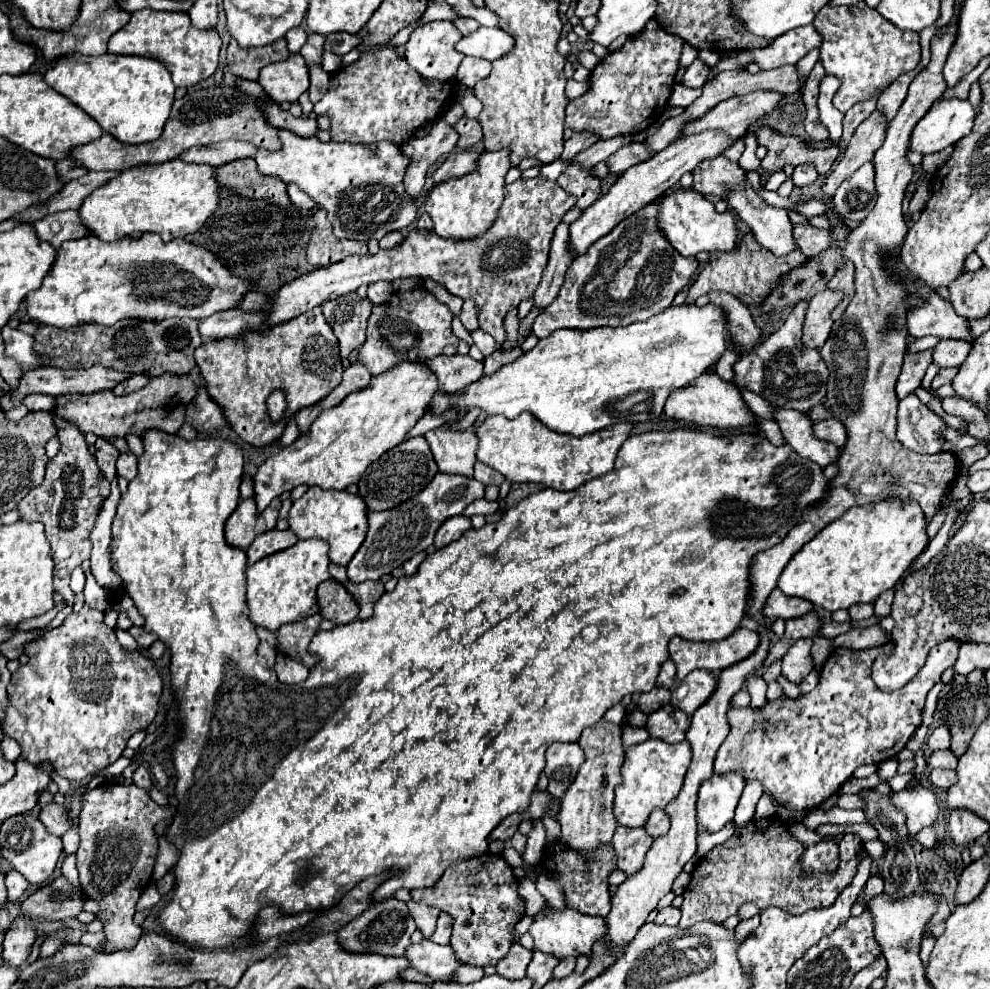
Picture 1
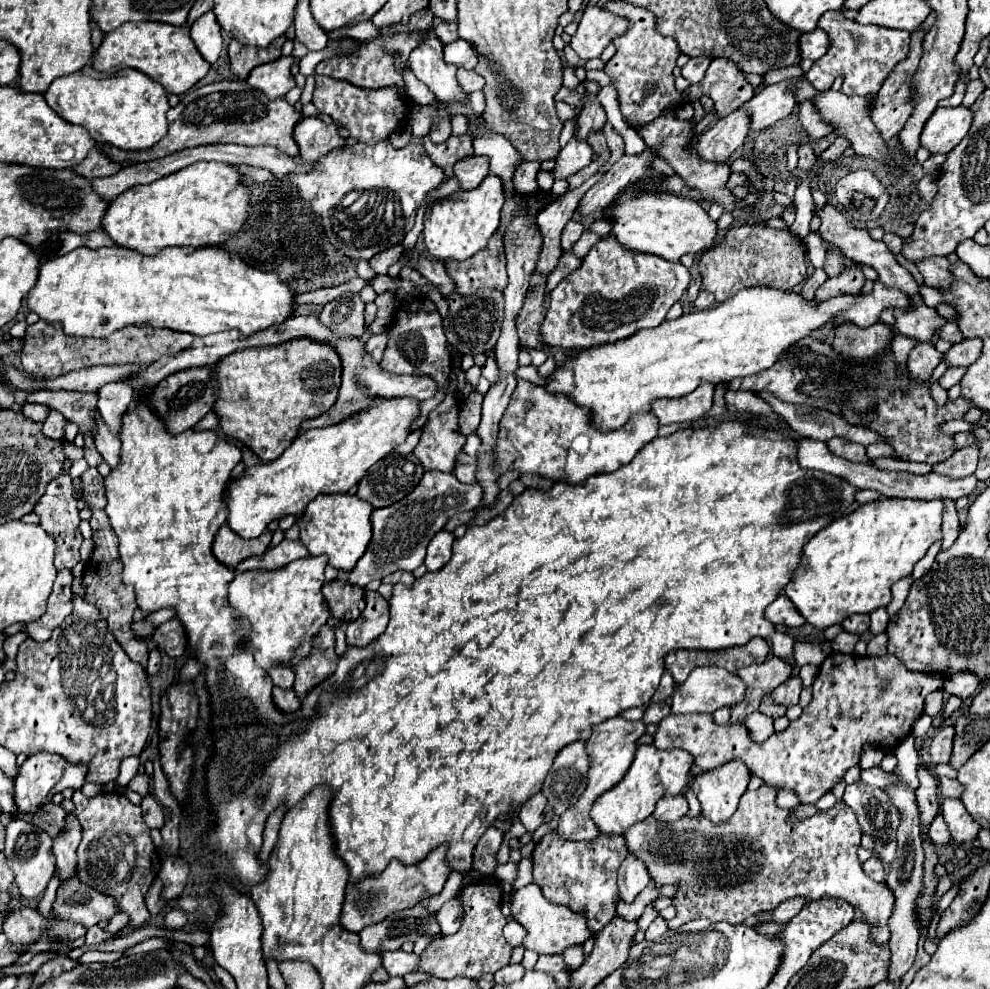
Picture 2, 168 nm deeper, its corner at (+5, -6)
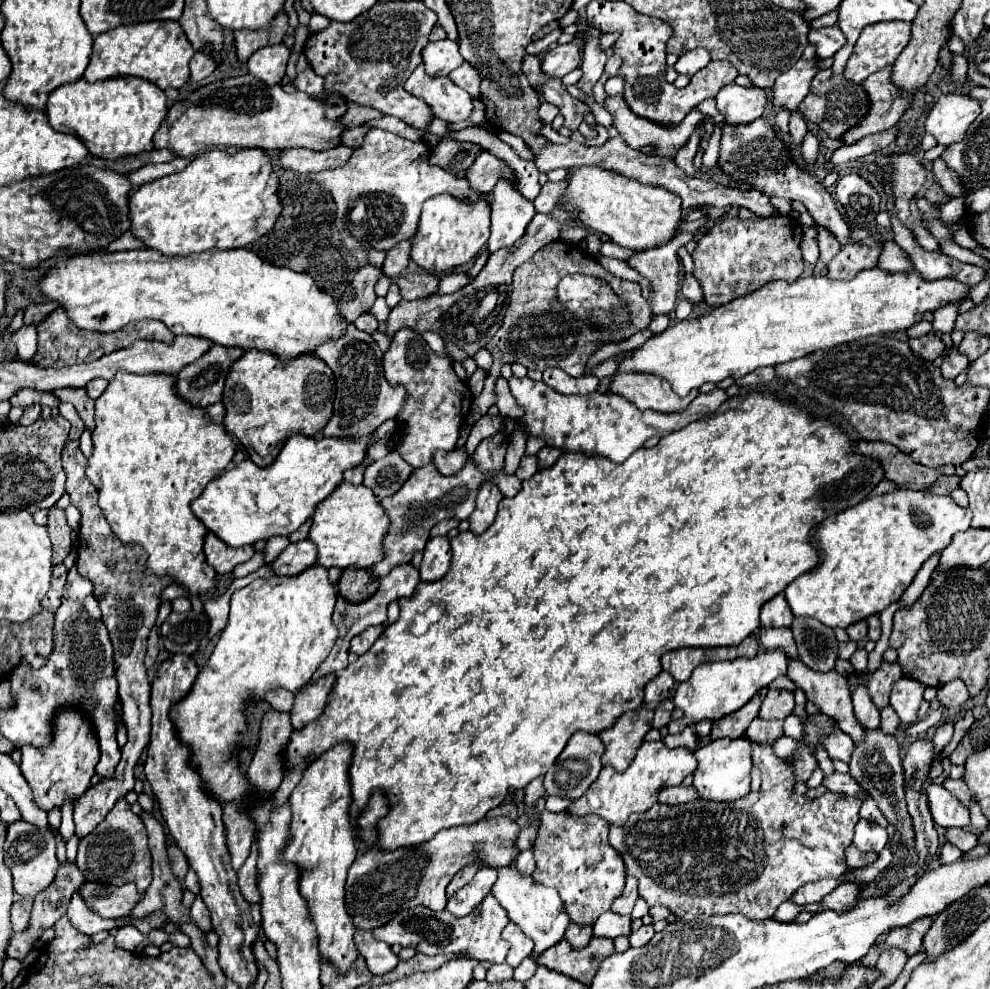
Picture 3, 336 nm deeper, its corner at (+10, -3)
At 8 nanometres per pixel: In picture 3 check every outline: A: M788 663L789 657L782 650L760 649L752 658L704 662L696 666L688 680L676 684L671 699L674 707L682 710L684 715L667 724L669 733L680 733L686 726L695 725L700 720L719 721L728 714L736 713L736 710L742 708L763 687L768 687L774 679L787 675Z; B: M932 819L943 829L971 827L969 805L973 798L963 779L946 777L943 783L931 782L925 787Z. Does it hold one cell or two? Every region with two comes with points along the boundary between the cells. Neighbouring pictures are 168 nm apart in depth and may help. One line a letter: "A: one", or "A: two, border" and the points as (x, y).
A: one
B: two, border (941, 785), (955, 797), (968, 807)

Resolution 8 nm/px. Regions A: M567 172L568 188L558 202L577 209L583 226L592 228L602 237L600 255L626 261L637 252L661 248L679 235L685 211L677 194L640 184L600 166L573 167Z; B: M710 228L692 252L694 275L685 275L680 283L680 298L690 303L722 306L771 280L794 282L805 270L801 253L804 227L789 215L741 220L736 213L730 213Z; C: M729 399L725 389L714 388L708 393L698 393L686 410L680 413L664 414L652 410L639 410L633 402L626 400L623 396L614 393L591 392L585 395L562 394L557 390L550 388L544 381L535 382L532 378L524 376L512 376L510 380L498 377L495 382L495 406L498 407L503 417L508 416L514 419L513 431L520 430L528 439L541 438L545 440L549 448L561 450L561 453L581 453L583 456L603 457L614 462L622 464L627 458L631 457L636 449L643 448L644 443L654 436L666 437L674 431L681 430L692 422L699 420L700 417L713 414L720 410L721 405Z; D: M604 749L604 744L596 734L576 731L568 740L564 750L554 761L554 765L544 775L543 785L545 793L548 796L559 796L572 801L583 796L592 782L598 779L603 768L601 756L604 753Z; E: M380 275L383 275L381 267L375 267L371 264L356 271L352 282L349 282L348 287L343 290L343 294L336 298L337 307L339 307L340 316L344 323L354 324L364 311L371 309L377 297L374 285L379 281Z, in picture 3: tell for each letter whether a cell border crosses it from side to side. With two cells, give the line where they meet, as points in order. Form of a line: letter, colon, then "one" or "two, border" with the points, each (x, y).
A: two, border (602, 238), (606, 237), (621, 247), (631, 249), (636, 253)
B: two, border (694, 275), (703, 292), (703, 302)
C: two, border (508, 380), (509, 392), (522, 411), (514, 419)
D: one
E: one

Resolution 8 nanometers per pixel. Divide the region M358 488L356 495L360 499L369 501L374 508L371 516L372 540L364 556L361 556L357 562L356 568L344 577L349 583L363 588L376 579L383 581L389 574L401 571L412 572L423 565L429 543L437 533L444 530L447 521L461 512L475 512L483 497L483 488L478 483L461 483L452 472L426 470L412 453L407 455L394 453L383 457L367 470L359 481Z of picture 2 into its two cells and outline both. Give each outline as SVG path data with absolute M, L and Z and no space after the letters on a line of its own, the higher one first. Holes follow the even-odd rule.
M412 453L388 454L367 470L359 481L356 495L369 501L374 509L388 507L409 495L425 471Z
M426 470L409 495L388 507L372 511L372 540L356 568L344 575L345 579L365 588L371 581L383 581L389 574L415 571L424 564L429 543L444 530L447 521L458 513L478 510L482 497L483 488L478 483L461 483L452 472Z

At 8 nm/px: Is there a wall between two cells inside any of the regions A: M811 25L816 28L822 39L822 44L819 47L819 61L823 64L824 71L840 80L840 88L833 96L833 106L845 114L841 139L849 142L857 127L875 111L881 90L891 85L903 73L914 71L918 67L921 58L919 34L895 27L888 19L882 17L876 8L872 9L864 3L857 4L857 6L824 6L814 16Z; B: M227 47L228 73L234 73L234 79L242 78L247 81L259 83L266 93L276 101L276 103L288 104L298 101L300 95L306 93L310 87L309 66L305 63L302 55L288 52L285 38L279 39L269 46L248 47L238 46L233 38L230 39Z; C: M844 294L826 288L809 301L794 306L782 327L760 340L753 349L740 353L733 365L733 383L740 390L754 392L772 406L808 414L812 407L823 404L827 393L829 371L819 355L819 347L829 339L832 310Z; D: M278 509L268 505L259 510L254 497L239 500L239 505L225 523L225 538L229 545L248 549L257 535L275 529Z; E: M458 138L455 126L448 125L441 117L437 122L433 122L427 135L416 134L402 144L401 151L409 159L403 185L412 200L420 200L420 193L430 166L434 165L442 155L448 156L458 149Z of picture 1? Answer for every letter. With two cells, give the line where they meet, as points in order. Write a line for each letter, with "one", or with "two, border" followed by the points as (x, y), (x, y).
A: two, border (878, 94), (864, 101), (856, 102), (845, 114)
B: two, border (290, 56), (284, 60), (266, 64), (259, 71), (257, 81)
C: two, border (809, 301), (801, 326), (800, 342), (808, 348), (818, 349)
D: one
E: one

